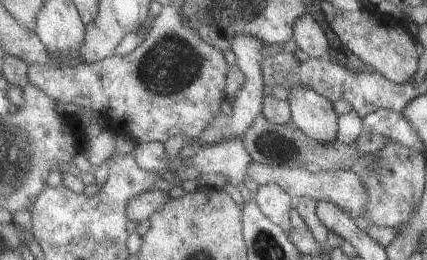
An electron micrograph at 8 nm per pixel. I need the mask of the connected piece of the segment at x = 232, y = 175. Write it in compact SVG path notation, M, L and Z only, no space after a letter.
M235 136L232 140L196 150L194 155L183 163L194 167L200 174L223 174L233 185L246 183L253 156L244 146L244 138Z

